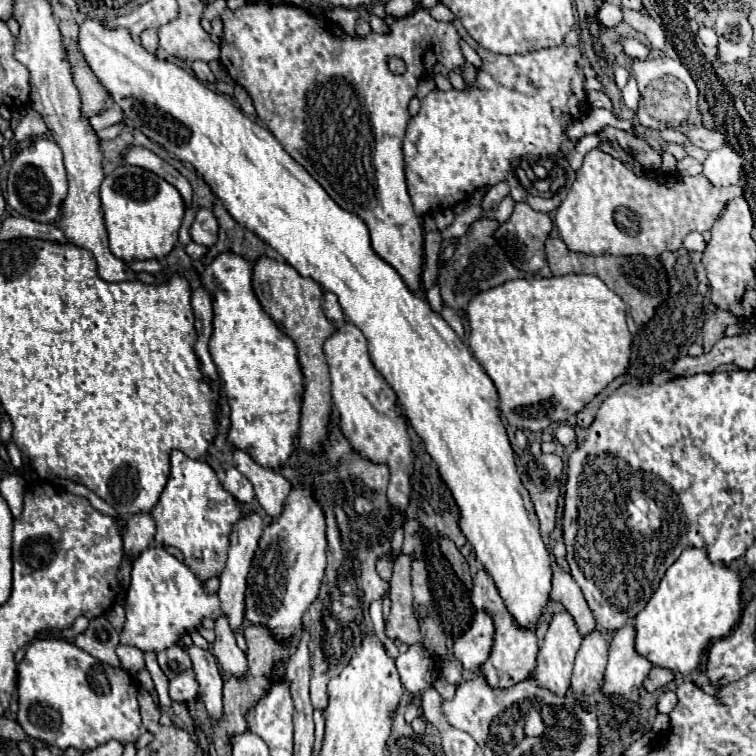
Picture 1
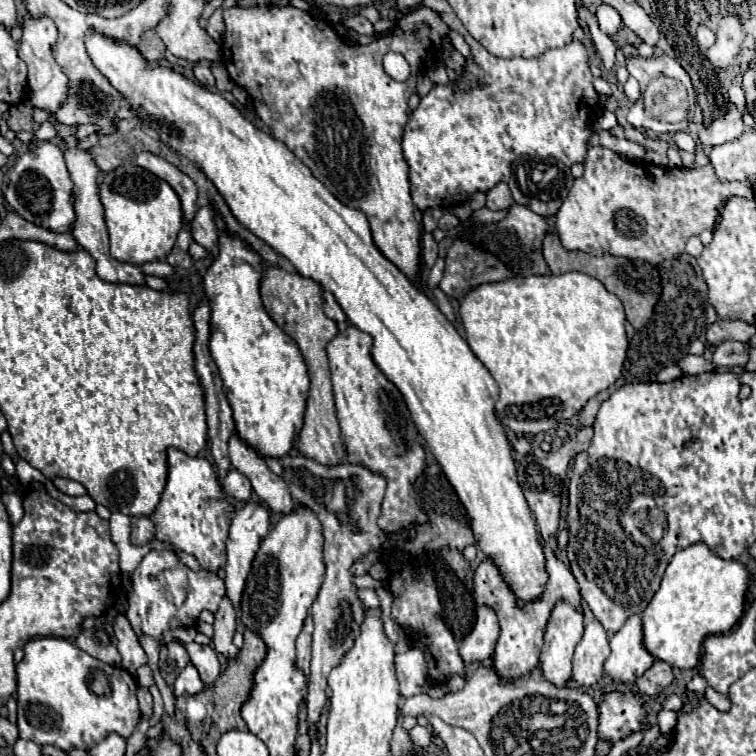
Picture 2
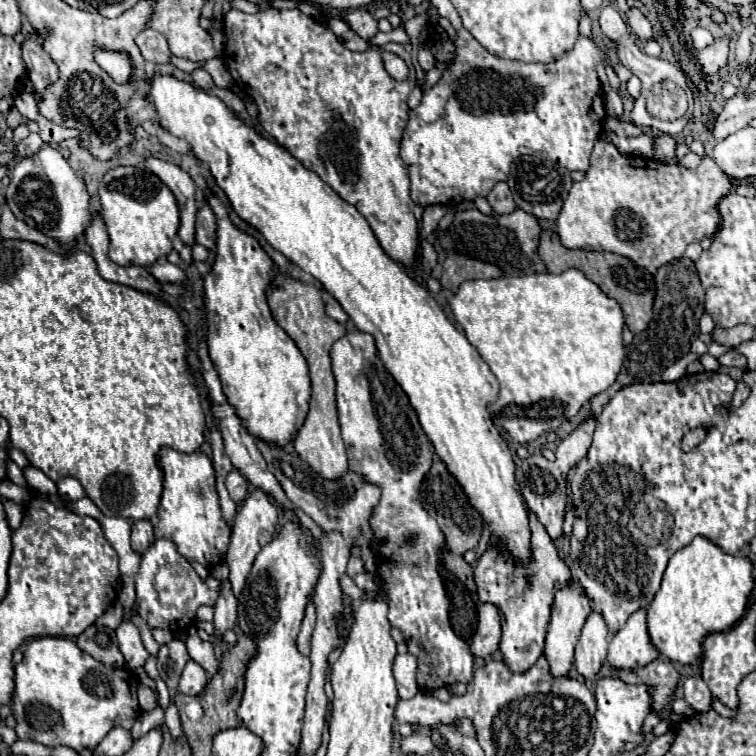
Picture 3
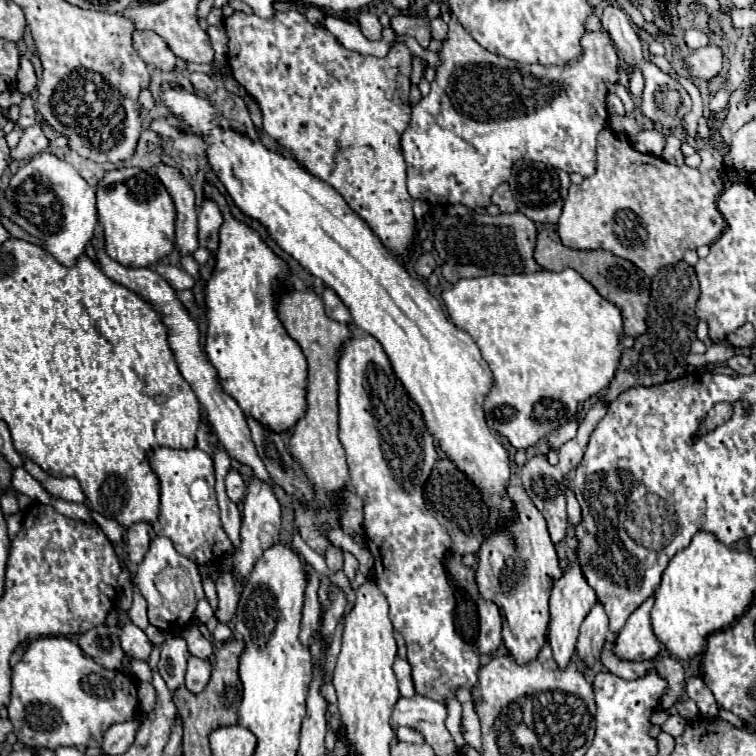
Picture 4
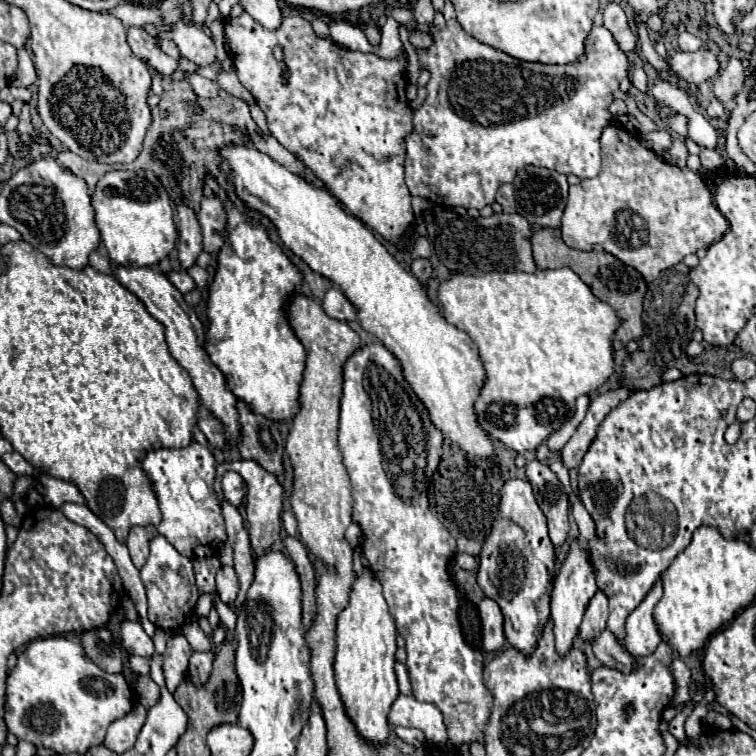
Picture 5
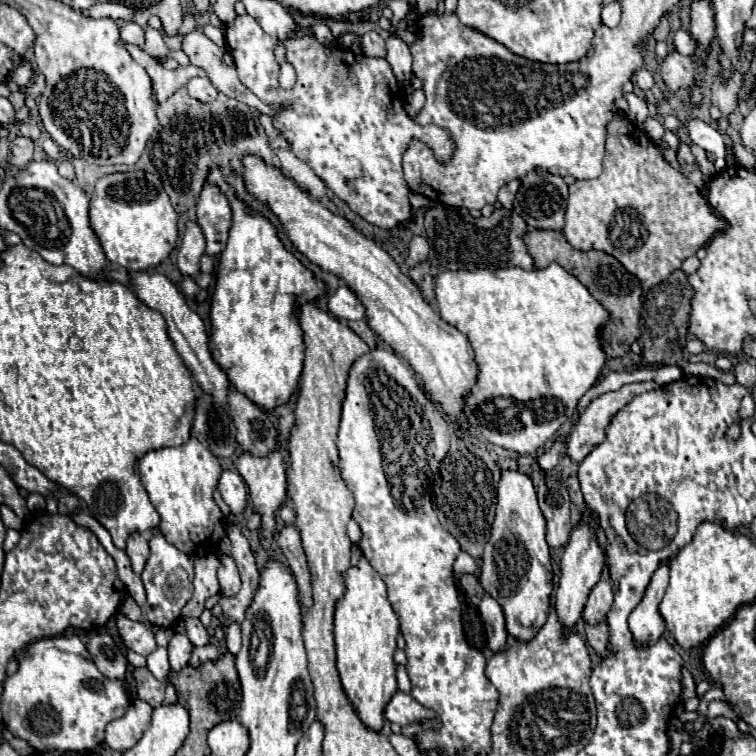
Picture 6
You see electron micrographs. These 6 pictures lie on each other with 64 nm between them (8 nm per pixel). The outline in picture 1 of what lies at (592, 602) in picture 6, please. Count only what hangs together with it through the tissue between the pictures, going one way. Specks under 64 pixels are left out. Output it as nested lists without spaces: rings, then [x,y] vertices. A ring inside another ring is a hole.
[[[594,628],[588,632],[576,652],[574,674],[572,674],[572,690],[574,694],[592,694],[604,678],[608,658],[608,642],[604,640],[602,632]]]

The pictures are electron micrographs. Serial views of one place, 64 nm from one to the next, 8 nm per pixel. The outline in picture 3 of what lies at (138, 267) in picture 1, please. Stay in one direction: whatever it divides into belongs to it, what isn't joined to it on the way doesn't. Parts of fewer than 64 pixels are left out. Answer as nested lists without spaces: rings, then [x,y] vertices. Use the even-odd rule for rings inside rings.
[[[166,262],[166,264],[154,264],[150,266],[150,272],[160,280],[160,282],[170,282],[170,284],[184,284],[186,274],[182,268]]]

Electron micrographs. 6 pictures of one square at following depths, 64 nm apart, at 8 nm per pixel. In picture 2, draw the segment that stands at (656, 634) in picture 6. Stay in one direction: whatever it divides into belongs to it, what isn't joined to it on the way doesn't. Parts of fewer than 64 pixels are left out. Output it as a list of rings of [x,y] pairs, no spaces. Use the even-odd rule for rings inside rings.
[[[638,614],[630,616],[626,624],[610,638],[610,656],[604,662],[606,674],[614,678],[616,684],[634,684],[656,658],[644,650],[642,640],[642,620]]]

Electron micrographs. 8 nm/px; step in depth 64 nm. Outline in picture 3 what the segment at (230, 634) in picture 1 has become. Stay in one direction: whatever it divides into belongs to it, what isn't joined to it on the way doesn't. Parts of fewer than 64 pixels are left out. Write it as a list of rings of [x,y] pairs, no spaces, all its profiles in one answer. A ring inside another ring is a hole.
[[[224,580],[220,584],[220,596],[216,600],[214,606],[214,628],[216,628],[216,636],[224,634],[226,630],[234,628],[236,622],[236,596],[232,594],[232,588],[228,586],[228,580]]]

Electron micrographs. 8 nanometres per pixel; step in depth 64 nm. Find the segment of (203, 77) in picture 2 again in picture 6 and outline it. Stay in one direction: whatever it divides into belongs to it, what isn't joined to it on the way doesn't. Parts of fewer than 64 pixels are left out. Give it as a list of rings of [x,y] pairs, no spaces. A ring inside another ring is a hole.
[[[192,78],[188,84],[188,94],[200,102],[214,102],[218,96],[218,90],[212,86],[208,78]]]

